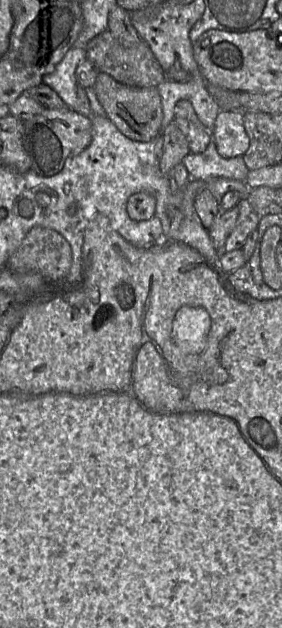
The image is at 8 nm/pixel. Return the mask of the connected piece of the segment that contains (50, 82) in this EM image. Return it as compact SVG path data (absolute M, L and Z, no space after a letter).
M76 48L68 56L60 71L49 77L43 84L57 91L68 104L69 108L79 112L79 87L76 69L87 60L86 49Z

